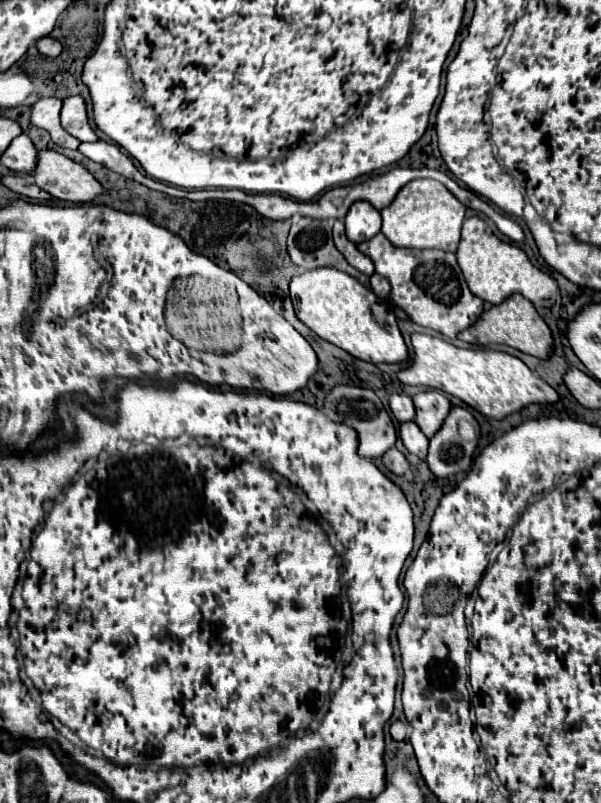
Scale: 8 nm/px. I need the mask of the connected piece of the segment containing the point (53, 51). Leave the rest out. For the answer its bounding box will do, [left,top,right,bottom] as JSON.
[35,36,61,58]

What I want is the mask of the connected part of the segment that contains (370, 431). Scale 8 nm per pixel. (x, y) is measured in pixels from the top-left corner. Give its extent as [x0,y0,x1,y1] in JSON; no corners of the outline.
[323,386,397,460]

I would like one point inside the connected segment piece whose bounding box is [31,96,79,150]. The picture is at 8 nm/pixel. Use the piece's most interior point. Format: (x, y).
(44, 113)

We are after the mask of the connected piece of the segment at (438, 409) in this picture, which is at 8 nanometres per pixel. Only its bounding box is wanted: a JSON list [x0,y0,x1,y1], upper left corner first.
[413,390,451,438]

